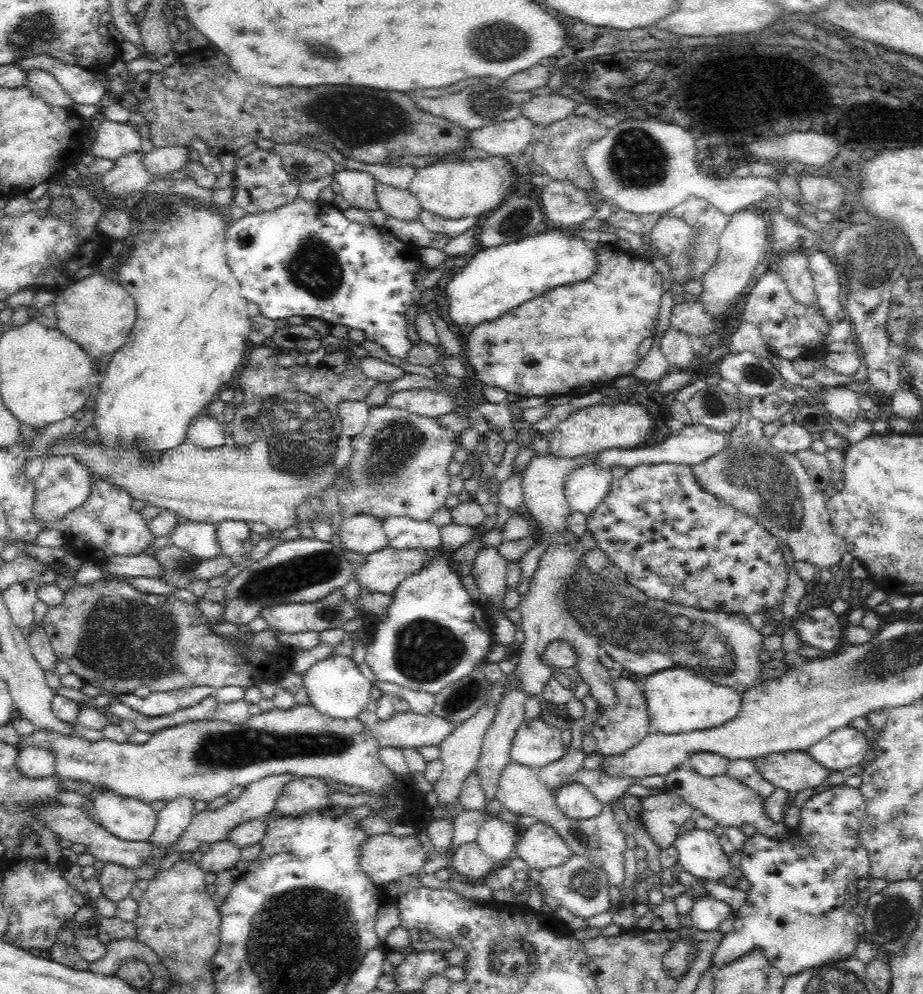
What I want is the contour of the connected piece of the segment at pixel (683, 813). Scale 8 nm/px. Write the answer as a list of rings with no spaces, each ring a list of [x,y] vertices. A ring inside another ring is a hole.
[[[672,791],[650,795],[642,799],[642,820],[647,833],[660,849],[672,846],[681,828],[696,812]]]

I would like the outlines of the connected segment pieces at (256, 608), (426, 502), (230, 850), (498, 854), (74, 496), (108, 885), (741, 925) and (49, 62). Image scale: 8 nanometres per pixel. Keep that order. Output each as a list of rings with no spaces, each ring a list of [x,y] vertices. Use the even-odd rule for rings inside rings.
[[[304,537],[274,543],[264,558],[248,563],[245,569],[224,586],[223,622],[236,624],[240,627],[247,626],[256,617],[261,616],[266,608],[272,608],[272,606],[279,604],[317,602],[326,598],[328,594],[336,592],[336,590],[344,591],[351,582],[357,582],[361,591],[392,595],[401,581],[408,578],[410,574],[418,572],[428,562],[428,555],[420,549],[407,551],[396,550],[387,546],[382,550],[364,555],[364,560],[348,560],[345,554],[343,548],[334,547],[328,542],[310,540]]]
[[[386,405],[371,407],[366,428],[351,436],[352,455],[348,462],[351,489],[340,489],[337,493],[340,512],[344,517],[364,513],[382,520],[388,516],[407,516],[412,520],[428,521],[436,510],[445,506],[446,498],[451,495],[451,477],[446,467],[456,448],[456,438],[459,438],[459,433],[444,430],[436,419]]]
[[[227,838],[224,840],[216,840],[203,853],[199,860],[200,868],[206,873],[218,873],[235,868],[236,864],[241,860],[242,850],[243,848],[236,846],[236,844]]]
[[[488,818],[480,826],[477,834],[477,844],[482,852],[491,859],[500,863],[506,858],[514,856],[514,850],[519,835],[514,831],[515,827],[498,818]]]
[[[52,455],[44,458],[43,471],[32,481],[36,487],[32,512],[40,522],[52,522],[52,520],[60,520],[66,512],[70,512],[88,500],[93,480],[90,476],[90,470],[78,463],[76,457]]]
[[[106,863],[99,872],[103,895],[112,902],[118,902],[120,899],[128,897],[130,890],[139,879],[136,871],[136,869],[126,868],[122,865]]]
[[[832,771],[831,775],[828,775],[825,782],[826,784],[830,784],[830,786],[834,787],[824,792],[819,792],[806,800],[804,806],[800,807],[800,822],[798,822],[798,825],[793,830],[790,830],[788,837],[777,839],[764,836],[763,834],[756,832],[749,837],[741,838],[738,843],[741,846],[741,860],[738,874],[748,881],[748,890],[746,890],[744,904],[734,911],[736,918],[733,929],[724,934],[720,944],[717,945],[712,961],[712,966],[714,968],[722,968],[724,965],[730,964],[732,961],[739,959],[745,954],[760,951],[772,966],[778,968],[778,970],[783,972],[787,977],[795,975],[804,969],[819,967],[820,965],[829,963],[830,961],[844,960],[846,956],[852,956],[852,954],[855,954],[854,950],[856,950],[856,944],[858,944],[858,934],[855,933],[852,925],[854,916],[850,915],[844,909],[843,904],[848,899],[846,896],[846,888],[848,888],[848,884],[854,882],[854,880],[858,880],[859,878],[866,878],[871,866],[869,865],[869,854],[867,848],[864,848],[864,845],[859,839],[859,832],[862,823],[866,818],[866,801],[864,800],[859,788],[846,785],[844,782],[846,778],[847,777],[842,774],[842,771]]]
[[[47,54],[22,56],[13,63],[22,70],[39,68],[53,74],[74,104],[99,106],[107,91],[106,87],[96,79],[96,71],[89,71],[76,64],[66,64],[59,58],[52,58]]]

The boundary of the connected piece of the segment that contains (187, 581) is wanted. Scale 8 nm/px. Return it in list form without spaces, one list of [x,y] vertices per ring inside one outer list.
[[[170,543],[156,549],[152,557],[160,567],[160,574],[154,577],[170,585],[173,590],[188,589],[194,581],[208,581],[232,568],[232,559],[224,555],[198,558]]]

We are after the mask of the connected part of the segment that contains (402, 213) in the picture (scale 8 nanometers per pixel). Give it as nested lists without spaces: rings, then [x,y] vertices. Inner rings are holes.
[[[377,183],[374,196],[378,208],[385,212],[385,216],[394,216],[400,220],[416,220],[420,214],[420,203],[409,189],[396,189],[383,183]]]

